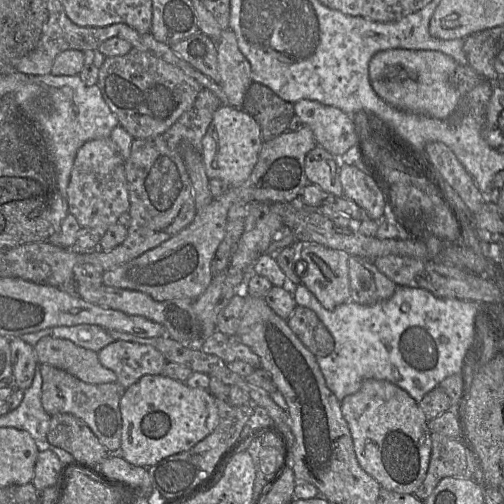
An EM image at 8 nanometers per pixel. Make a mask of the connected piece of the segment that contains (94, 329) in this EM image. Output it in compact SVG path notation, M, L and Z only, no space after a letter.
M94 324L57 326L51 329L51 336L68 339L78 346L95 352L99 352L102 348L115 341L108 330Z

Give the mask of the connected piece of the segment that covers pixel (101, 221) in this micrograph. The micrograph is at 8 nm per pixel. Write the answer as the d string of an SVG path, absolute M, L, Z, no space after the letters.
M108 138L85 142L77 151L67 186L68 211L83 228L102 236L118 218L128 212L130 202L126 188L124 160L117 146Z

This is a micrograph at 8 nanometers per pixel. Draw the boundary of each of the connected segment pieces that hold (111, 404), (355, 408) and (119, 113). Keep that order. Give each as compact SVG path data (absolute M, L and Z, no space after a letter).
M39 364L42 375L41 403L50 415L69 413L82 419L98 440L108 450L108 455L120 455L122 416L120 400L125 389L118 382L89 384L81 381L65 370L49 364Z
M366 379L360 389L340 402L361 468L389 491L414 494L427 473L431 438L428 421L418 403L386 380Z
M134 47L125 55L106 57L99 67L99 78L96 85L99 87L102 97L110 110L118 118L119 125L134 139L162 135L182 114L191 109L196 97L203 88L180 68Z

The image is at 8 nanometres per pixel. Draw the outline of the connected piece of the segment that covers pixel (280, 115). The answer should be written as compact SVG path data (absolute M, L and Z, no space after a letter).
M254 81L244 96L242 109L260 125L264 142L288 131L295 116L294 104L281 99L269 87Z

